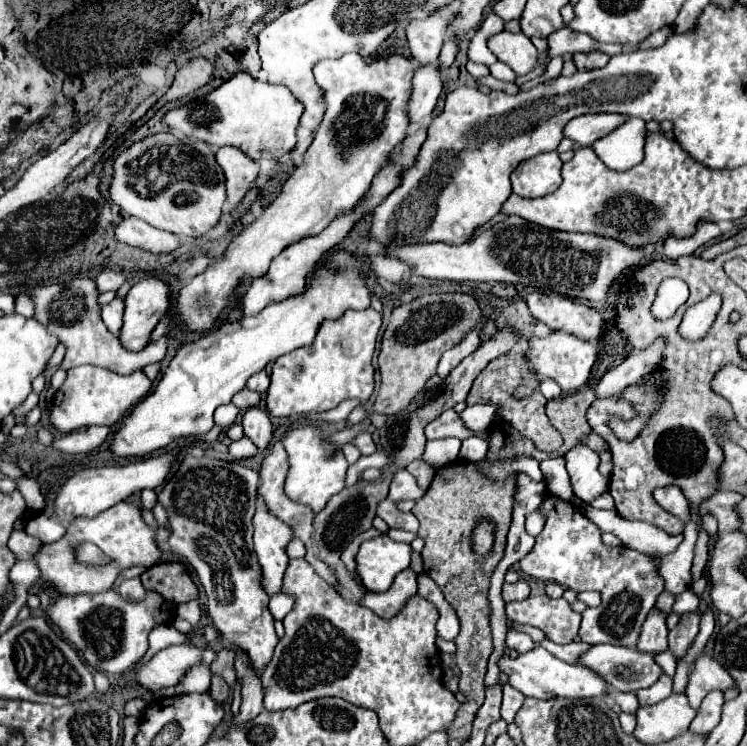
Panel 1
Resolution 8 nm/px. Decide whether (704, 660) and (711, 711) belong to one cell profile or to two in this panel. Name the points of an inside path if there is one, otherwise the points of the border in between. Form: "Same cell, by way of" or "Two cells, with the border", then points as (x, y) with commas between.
Two cells, with the border (696, 710), (701, 706), (703, 699), (713, 689), (720, 689), (724, 692)

